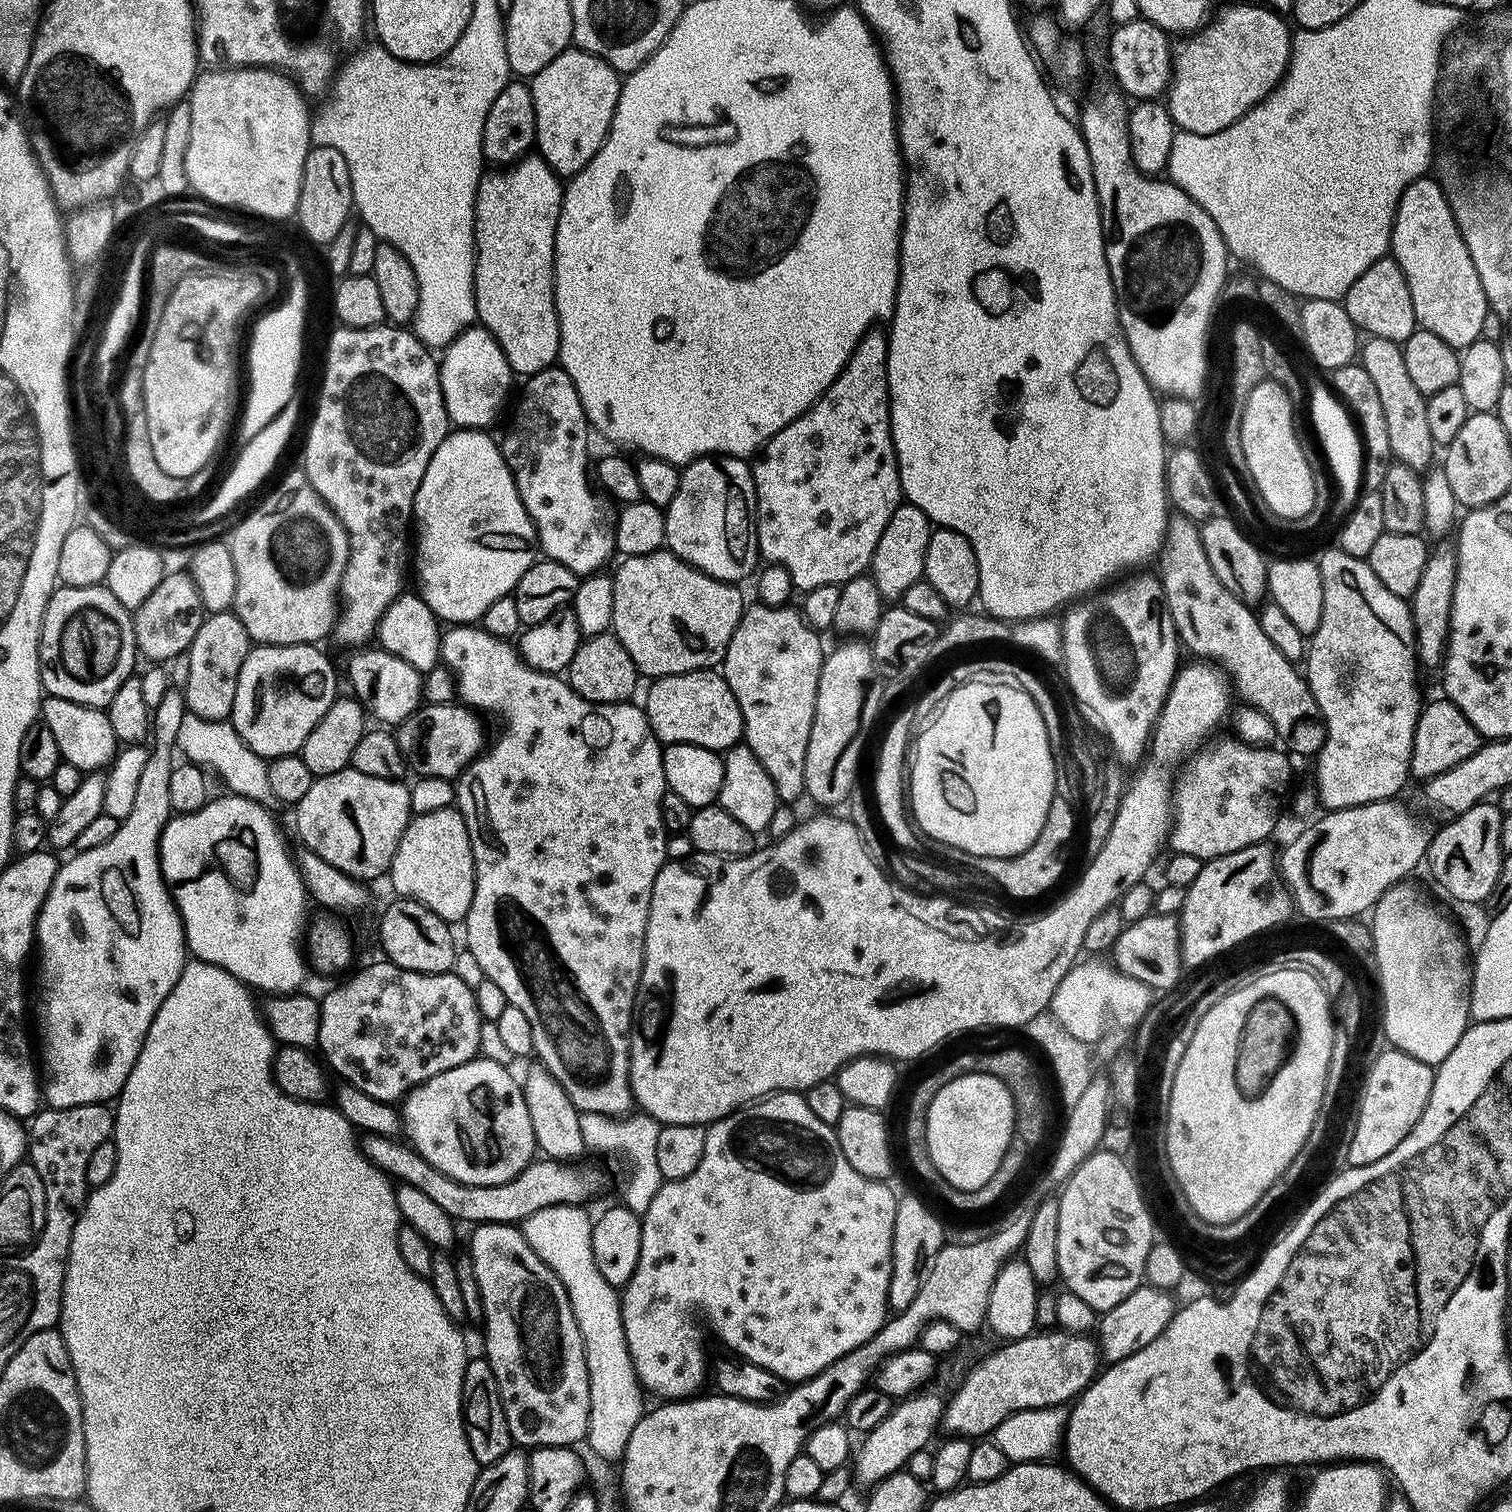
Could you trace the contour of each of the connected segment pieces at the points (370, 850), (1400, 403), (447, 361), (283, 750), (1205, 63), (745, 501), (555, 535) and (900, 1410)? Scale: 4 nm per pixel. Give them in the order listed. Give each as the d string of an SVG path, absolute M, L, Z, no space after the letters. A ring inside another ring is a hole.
M351 766L334 774L315 777L305 797L294 806L296 828L305 845L338 870L356 880L372 882L391 869L398 842L412 817L409 787L399 780L372 778Z
M1378 338L1365 339L1358 352L1359 363L1364 365L1366 374L1378 389L1382 402L1382 414L1386 414L1386 431L1390 437L1390 450L1399 463L1410 466L1414 471L1423 473L1434 464L1432 455L1437 455L1438 446L1430 438L1430 425L1426 419L1427 399L1414 386L1410 373L1406 371L1404 349L1397 341Z
M481 325L465 328L445 348L438 367L449 421L458 428L480 430L489 427L514 381L513 370L497 340Z
M262 644L249 651L238 674L231 724L242 742L264 760L294 756L338 697L336 668L314 644Z
M1232 4L1217 11L1198 31L1185 35L1172 54L1172 82L1168 85L1166 103L1177 129L1190 134L1218 134L1255 104L1260 104L1280 85L1292 57L1293 29L1276 12L1256 4Z
M702 456L681 471L678 494L666 507L667 551L673 552L687 564L710 574L710 578L736 584L753 575L761 563L760 547L756 537L756 491L752 469L747 459L739 456Z
M559 366L538 370L538 374L527 377L523 384L524 389L521 390L520 397L516 400L516 409L512 412L512 421L504 432L504 440L499 441L499 446L506 466L514 478L518 498L522 498L522 506L526 506L526 514L530 514L536 527L539 551L547 559L566 566L566 570L570 570L578 578L599 573L603 569L600 567L616 552L617 509L613 501L603 491L597 490L590 479L590 425L580 405L578 390L574 390L570 374L566 374L566 370Z
M921 1390L907 1400L899 1401L888 1417L867 1432L861 1439L864 1440L861 1444L859 1441L854 1452L854 1480L857 1485L875 1486L890 1474L901 1471L916 1451L922 1451L931 1445L932 1434L940 1428L940 1419L944 1417L946 1400L944 1396L928 1391L932 1390Z

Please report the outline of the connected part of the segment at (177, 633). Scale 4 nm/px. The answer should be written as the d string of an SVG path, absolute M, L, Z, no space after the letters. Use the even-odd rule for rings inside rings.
M167 571L146 602L133 611L139 655L163 664L183 655L198 634L205 615L200 594L189 571Z

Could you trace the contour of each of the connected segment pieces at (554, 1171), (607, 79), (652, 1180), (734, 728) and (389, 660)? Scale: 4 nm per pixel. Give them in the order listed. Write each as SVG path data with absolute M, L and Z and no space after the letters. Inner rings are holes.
M373 1132L361 1135L358 1143L368 1161L385 1176L401 1184L415 1186L427 1194L453 1221L465 1220L468 1226L477 1224L519 1225L538 1210L553 1208L559 1204L587 1205L591 1196L596 1196L604 1188L604 1176L596 1168L582 1162L536 1158L510 1182L498 1186L474 1186L463 1184L435 1168L416 1149L393 1136L379 1136Z
M572 46L531 77L538 155L561 178L577 176L606 142L618 106L621 73L602 58Z
M593 1112L581 1113L579 1116L580 1132L587 1149L600 1152L622 1152L630 1160L630 1174L622 1188L623 1205L637 1215L649 1208L654 1195L661 1188L664 1179L661 1176L656 1159L658 1134L662 1127L660 1121L641 1112L626 1117L612 1117Z
M701 670L673 676L658 676L649 684L652 685L648 688L648 697L642 700L642 707L661 745L693 744L723 754L743 741L744 719L738 706L738 698L734 698L730 686L719 671Z
M360 646L353 652L356 653L348 660L348 680L352 683L355 698L367 709L373 721L376 719L384 726L399 726L421 707L425 677L410 666L410 662L402 662L402 658L379 646Z

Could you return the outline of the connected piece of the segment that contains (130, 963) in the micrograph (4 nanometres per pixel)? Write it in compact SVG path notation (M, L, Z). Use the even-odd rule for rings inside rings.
M168 686L164 693L160 696L160 701L155 701L154 711L150 716L150 751L146 758L146 764L143 767L142 774L139 775L138 788L135 791L134 804L130 812L123 818L120 828L114 834L114 838L110 838L107 842L102 842L102 846L94 846L94 850L86 850L85 852L76 852L68 861L61 863L56 870L56 877L50 886L50 890L46 894L44 904L40 907L40 913L36 919L36 938L34 941L34 952L38 957L40 955L40 969L36 972L36 1020L40 1023L40 1040L44 1043L44 1064L42 1060L42 1100L47 1107L50 1108L65 1108L66 1106L86 1106L87 1104L108 1104L115 1101L119 1097L120 1091L124 1089L126 1078L130 1078L130 1070L134 1070L134 1062L138 1062L138 1054L142 1050L142 1042L146 1038L146 1034L150 1030L150 1022L154 1022L154 1014L158 1014L158 1006L162 1006L162 1002L166 1002L166 994L170 994L170 990L174 990L174 982L178 982L178 978L182 974L186 963L186 945L184 943L184 924L180 920L180 912L176 909L176 903L172 901L172 893L168 891L168 885L164 883L164 875L160 869L160 835L162 830L168 825L170 817L173 815L172 807L170 806L170 774L174 767L174 745L178 735L178 729L181 726L181 721L185 713L188 712L188 703L184 701L184 693L179 687Z

